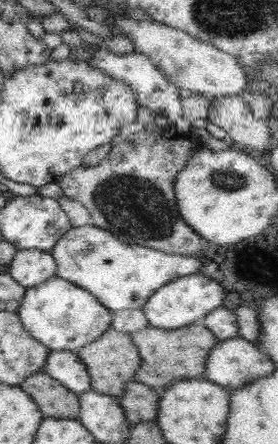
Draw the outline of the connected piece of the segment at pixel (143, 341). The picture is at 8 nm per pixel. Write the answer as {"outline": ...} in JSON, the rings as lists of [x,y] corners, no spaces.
{"outline":[[[201,323],[182,326],[181,329],[160,329],[149,326],[130,335],[142,358],[142,365],[135,372],[134,380],[158,391],[178,379],[205,378],[207,357],[219,340]]]}

